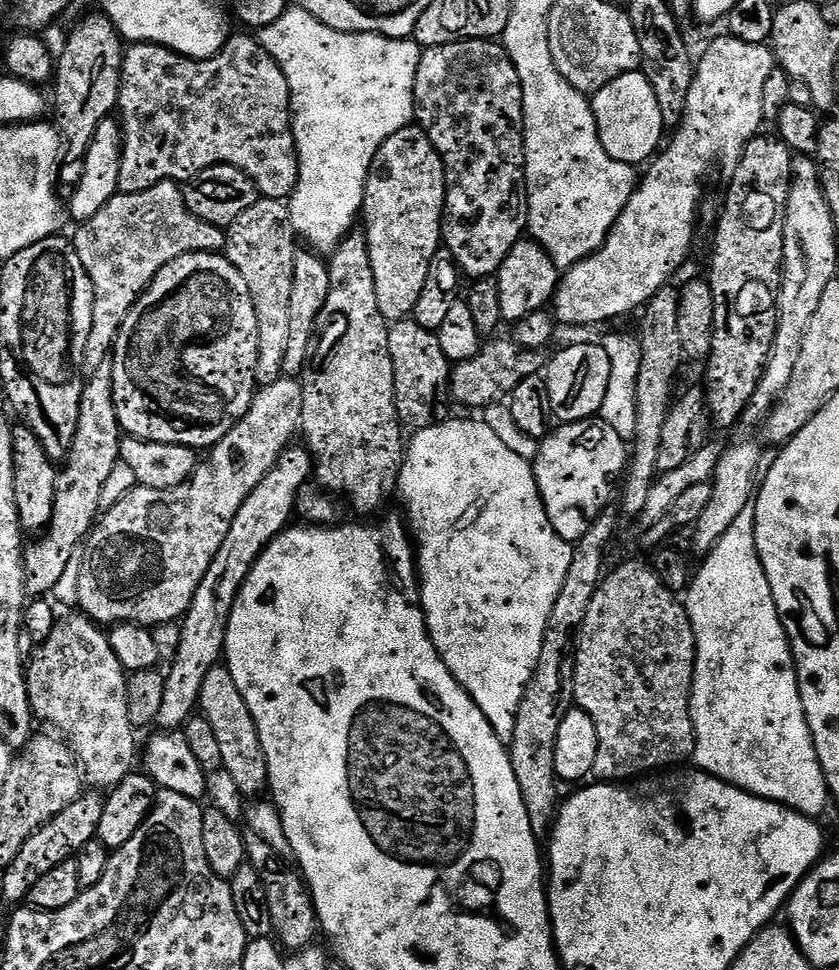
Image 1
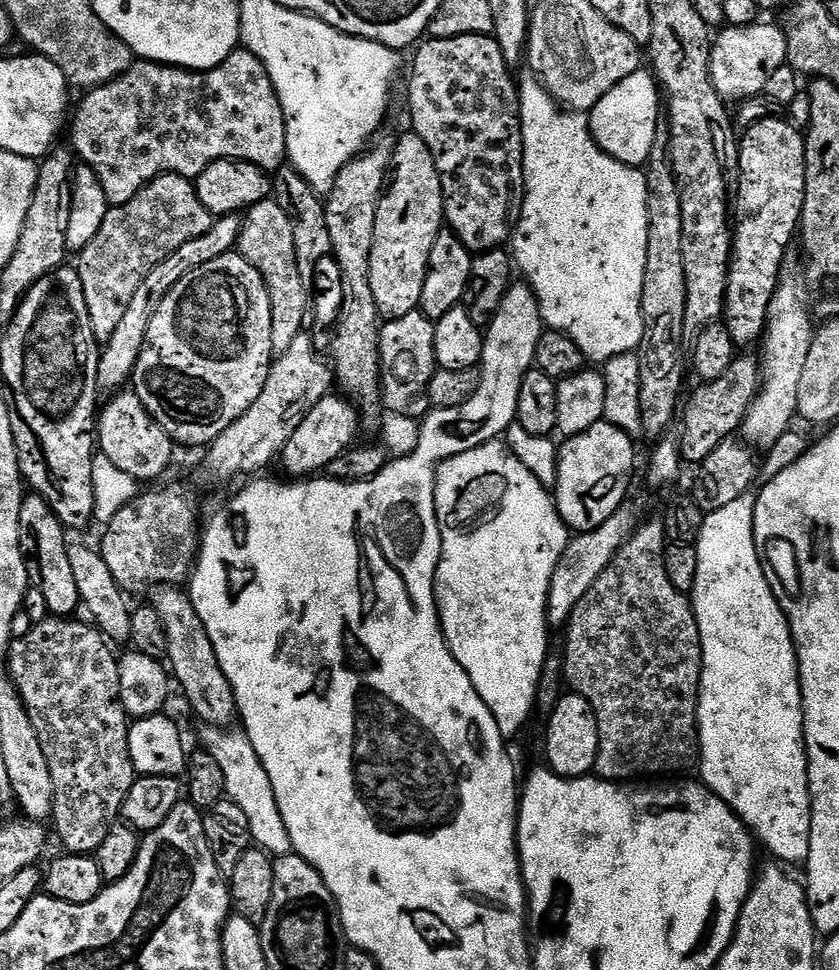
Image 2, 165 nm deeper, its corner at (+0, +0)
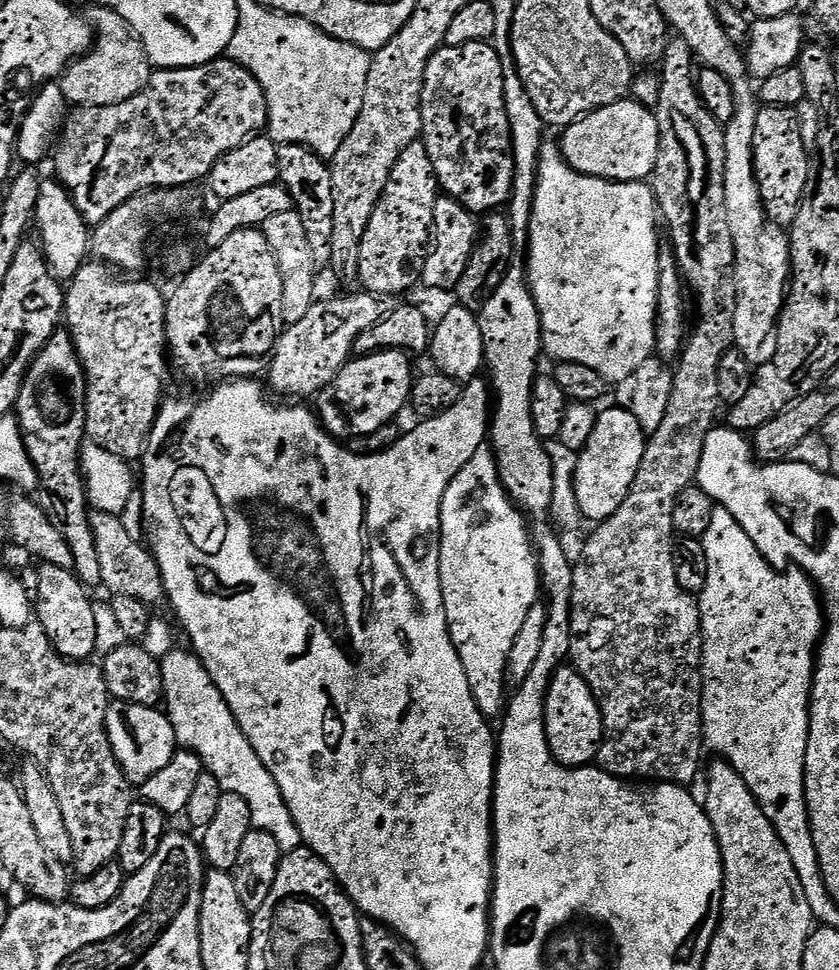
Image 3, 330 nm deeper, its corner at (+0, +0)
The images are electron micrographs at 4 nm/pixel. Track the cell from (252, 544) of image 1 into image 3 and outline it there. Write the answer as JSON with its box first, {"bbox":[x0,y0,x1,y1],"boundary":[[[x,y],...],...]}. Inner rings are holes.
{"bbox":[318,350,414,442],"boundary":[[[393,350],[349,359],[332,383],[319,393],[318,419],[324,431],[337,441],[347,442],[354,436],[374,434],[374,430],[391,425],[412,395],[414,371],[407,359],[403,351]]]}

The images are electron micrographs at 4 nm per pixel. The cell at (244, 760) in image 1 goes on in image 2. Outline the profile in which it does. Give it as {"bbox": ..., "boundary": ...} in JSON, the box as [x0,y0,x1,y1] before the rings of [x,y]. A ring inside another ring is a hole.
{"bbox":[149,584,238,729],"boundary":[[[170,584],[157,585],[149,596],[149,603],[158,614],[166,634],[166,660],[177,687],[181,688],[191,710],[203,725],[227,729],[231,720],[235,721],[238,716],[236,699],[226,674],[222,674],[218,654],[214,654],[213,643],[191,597],[181,587]]]}

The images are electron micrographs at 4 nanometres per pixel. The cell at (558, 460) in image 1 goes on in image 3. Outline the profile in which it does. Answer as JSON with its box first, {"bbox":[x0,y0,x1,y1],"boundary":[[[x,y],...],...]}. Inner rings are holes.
{"bbox":[573,406,646,522],"boundary":[[[610,406],[597,415],[593,432],[576,457],[576,477],[573,480],[580,515],[585,521],[599,522],[610,518],[614,510],[622,506],[638,474],[645,443],[646,433],[639,420],[627,410]]]}

